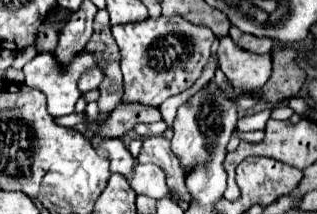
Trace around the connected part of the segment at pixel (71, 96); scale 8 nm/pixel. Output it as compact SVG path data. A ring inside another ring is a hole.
M81 51L79 55L75 55L75 59L71 61L71 65L69 65L65 71L61 71L59 63L55 61L55 57L53 57L51 53L39 53L39 55L35 55L35 57L23 67L25 85L35 87L35 89L39 89L39 91L43 91L43 93L47 95L47 113L49 113L51 117L69 115L69 113L73 113L77 99L81 97L81 93L79 93L79 89L77 89L79 75L81 75L83 71L87 71L87 69L93 69L93 67L97 67L95 55L89 55L89 53L85 53L85 51Z

